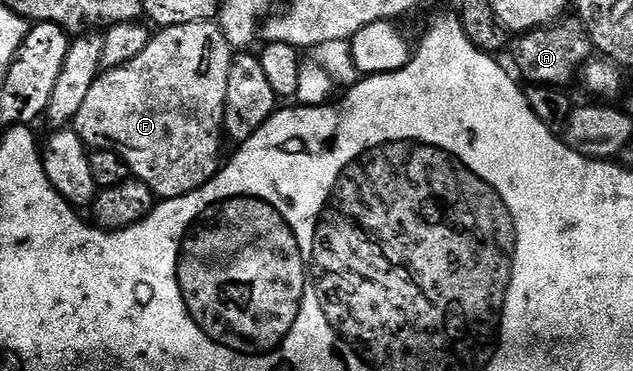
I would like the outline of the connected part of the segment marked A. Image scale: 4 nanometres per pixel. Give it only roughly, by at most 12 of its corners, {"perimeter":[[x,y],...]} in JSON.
{"perimeter":[[584,22],[517,34],[521,80],[561,89],[594,55]]}

